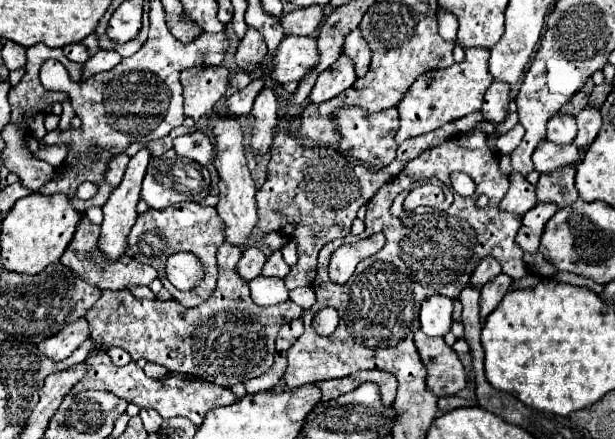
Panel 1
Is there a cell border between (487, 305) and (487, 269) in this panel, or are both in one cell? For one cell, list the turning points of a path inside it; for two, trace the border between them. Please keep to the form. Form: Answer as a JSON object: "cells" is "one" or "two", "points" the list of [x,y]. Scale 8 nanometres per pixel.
{"cells":"two","points":[[480,291],[487,283],[490,283],[490,280],[503,273]]}

